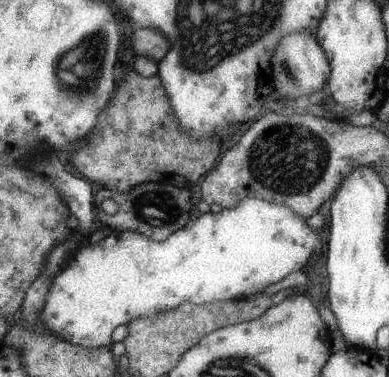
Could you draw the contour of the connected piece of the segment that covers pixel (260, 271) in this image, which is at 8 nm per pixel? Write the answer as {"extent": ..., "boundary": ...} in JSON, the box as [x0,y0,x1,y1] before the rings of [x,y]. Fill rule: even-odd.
{"extent":[40,198,322,348],"boundary":[[[244,198],[240,200],[240,204],[236,204],[232,210],[221,209],[217,214],[207,212],[200,214],[196,221],[191,226],[182,226],[169,234],[164,240],[154,241],[148,236],[138,234],[138,232],[132,232],[132,230],[109,231],[103,235],[97,235],[89,241],[81,244],[79,249],[68,259],[66,266],[55,274],[52,278],[52,284],[48,288],[48,295],[44,300],[44,308],[40,310],[40,320],[44,324],[44,329],[50,329],[49,332],[53,333],[62,340],[68,341],[70,344],[76,346],[82,346],[82,348],[96,348],[100,346],[110,347],[112,340],[110,334],[112,330],[119,324],[125,324],[134,320],[134,318],[146,318],[147,316],[154,316],[154,314],[160,314],[160,312],[166,312],[166,310],[172,310],[184,302],[188,304],[201,305],[211,303],[212,301],[220,301],[221,299],[236,299],[243,296],[247,299],[248,296],[254,296],[254,294],[260,294],[266,286],[274,282],[282,280],[290,272],[296,272],[296,270],[306,271],[310,266],[306,266],[307,263],[312,265],[312,258],[318,254],[322,246],[322,240],[318,236],[318,232],[314,232],[312,228],[308,228],[306,220],[302,220],[298,214],[294,214],[290,208],[286,206],[280,206],[280,204],[270,204],[270,202],[264,202],[264,200],[258,200],[257,198]]]}

